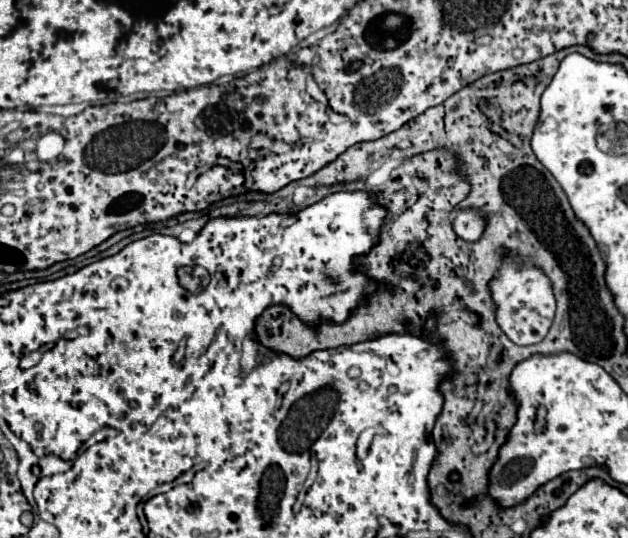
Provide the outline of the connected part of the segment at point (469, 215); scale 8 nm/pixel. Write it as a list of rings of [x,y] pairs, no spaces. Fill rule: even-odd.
[[[468,209],[456,215],[454,219],[454,231],[466,239],[466,241],[476,241],[484,233],[484,215],[478,209]]]

